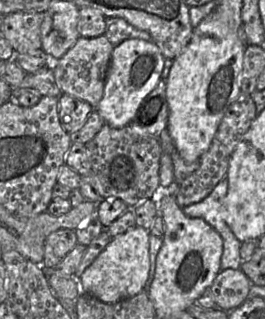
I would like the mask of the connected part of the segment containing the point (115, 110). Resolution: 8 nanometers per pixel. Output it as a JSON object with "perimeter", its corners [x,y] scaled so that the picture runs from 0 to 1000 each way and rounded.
{"perimeter":[[[479,122],[426,150],[389,304],[362,335],[400,389],[449,404],[494,386],[547,304],[608,248],[623,185],[574,125]]]}

